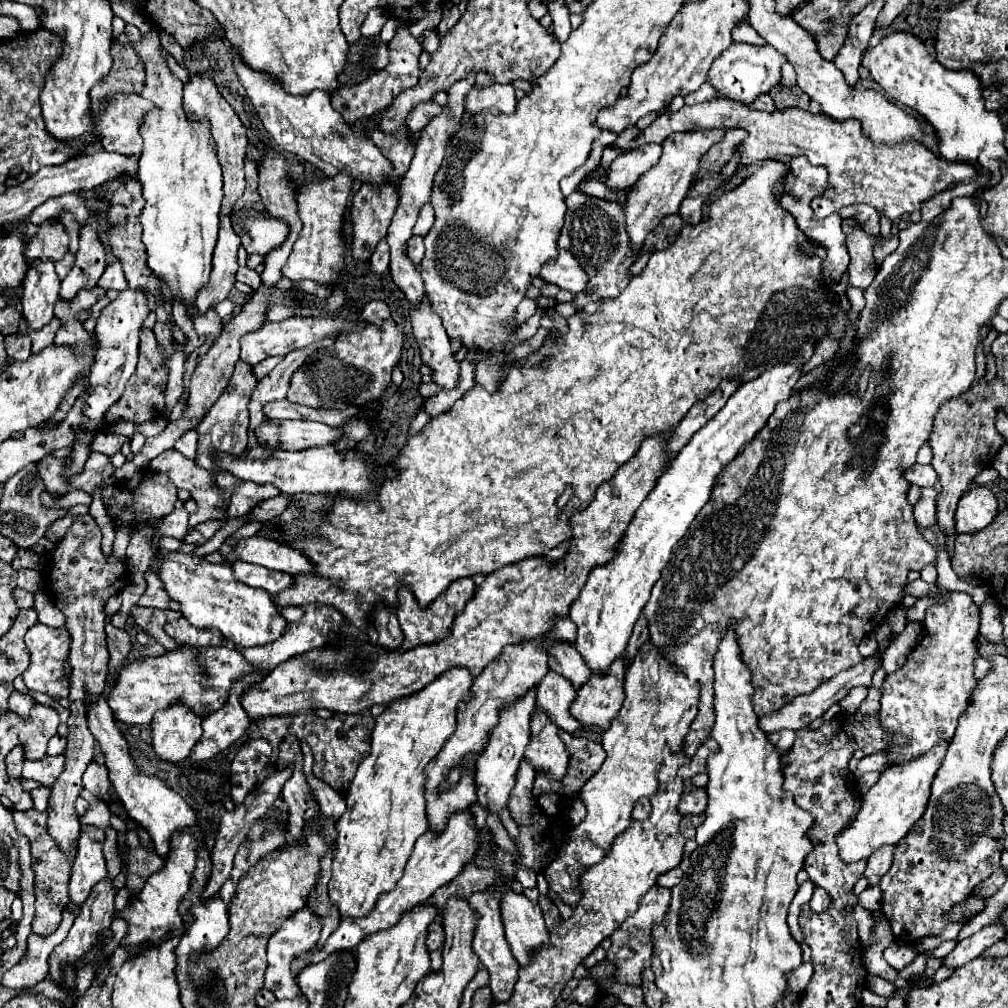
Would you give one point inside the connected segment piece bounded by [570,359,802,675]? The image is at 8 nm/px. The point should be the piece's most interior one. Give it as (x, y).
(615, 594)

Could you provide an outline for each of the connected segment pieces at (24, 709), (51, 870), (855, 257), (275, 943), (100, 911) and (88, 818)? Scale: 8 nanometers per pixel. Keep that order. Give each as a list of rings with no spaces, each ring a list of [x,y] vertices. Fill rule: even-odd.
[[[12,691],[12,695],[10,695],[10,701],[8,701],[8,707],[14,711],[14,713],[18,713],[20,717],[28,717],[30,715],[30,709],[32,707],[36,707],[36,701],[30,697],[30,695],[26,695],[26,693],[20,693],[20,691]]]
[[[28,809],[28,811],[12,811],[12,815],[14,815],[14,823],[16,823],[18,833],[24,833],[30,839],[30,847],[32,847],[32,869],[36,873],[36,881],[34,881],[36,904],[32,932],[47,936],[59,927],[64,907],[70,901],[68,881],[70,881],[74,857],[68,857],[68,853],[60,853],[60,849],[56,849],[56,843],[52,841],[52,837],[48,837],[46,813],[40,813],[36,809]]]
[[[846,219],[842,222],[842,230],[846,235],[846,245],[850,251],[850,285],[866,289],[876,275],[876,263],[872,255],[872,243],[864,235],[856,219]]]
[[[308,907],[300,909],[300,913],[294,913],[292,919],[284,921],[280,929],[270,937],[267,945],[268,969],[266,969],[266,983],[264,987],[272,991],[278,999],[296,999],[302,995],[298,979],[292,973],[292,961],[296,955],[312,951],[320,939],[320,919],[308,911]]]
[[[104,877],[98,881],[88,899],[80,905],[80,913],[68,933],[68,937],[52,951],[48,963],[50,963],[50,973],[64,961],[64,957],[72,957],[72,961],[80,961],[80,957],[96,943],[98,931],[104,927],[110,927],[112,915],[114,915],[114,881],[110,877]]]
[[[86,789],[82,790],[80,796],[89,803],[88,811],[79,816],[81,825],[94,825],[101,829],[111,828],[110,817],[112,813],[109,811],[108,806]]]

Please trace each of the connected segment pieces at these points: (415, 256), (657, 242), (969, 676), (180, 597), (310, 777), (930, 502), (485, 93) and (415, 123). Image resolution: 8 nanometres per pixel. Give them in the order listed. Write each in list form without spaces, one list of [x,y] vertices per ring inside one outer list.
[[[412,237],[412,241],[408,241],[408,255],[412,257],[412,263],[418,265],[424,257],[424,239],[422,237]]]
[[[574,191],[570,197],[566,197],[566,201],[568,201],[568,205],[566,205],[568,209],[566,209],[564,227],[560,231],[558,247],[568,249],[578,259],[582,269],[588,273],[586,289],[574,297],[578,311],[582,311],[582,307],[592,303],[592,301],[618,297],[628,287],[628,283],[632,279],[630,267],[636,261],[636,257],[640,257],[644,253],[652,253],[656,249],[666,249],[678,237],[682,227],[686,225],[684,219],[676,213],[672,225],[660,223],[660,227],[656,231],[648,233],[642,249],[638,253],[634,253],[632,245],[630,245],[630,237],[626,233],[626,219],[624,219],[626,217],[624,215],[626,203],[592,197],[592,195],[586,195],[582,191]]]
[[[940,593],[948,595],[950,601],[926,609],[924,635],[920,643],[912,649],[906,663],[896,673],[886,675],[882,685],[882,709],[878,719],[880,725],[892,733],[886,747],[888,765],[892,761],[898,765],[910,763],[940,741],[950,743],[958,727],[958,717],[966,713],[970,697],[978,687],[974,661],[980,655],[976,645],[980,607],[968,593]]]
[[[168,553],[162,563],[160,579],[170,599],[180,603],[184,617],[198,629],[218,629],[224,639],[236,647],[254,647],[274,643],[284,635],[286,619],[278,613],[272,595],[264,589],[254,589],[234,579],[228,565],[214,565],[206,559],[192,557],[190,553]]]
[[[301,742],[303,752],[303,771],[310,789],[319,805],[321,815],[332,817],[335,821],[346,811],[346,801],[343,793],[332,789],[325,782],[317,778],[312,772],[313,756],[310,747]]]
[[[922,489],[920,501],[914,505],[914,517],[920,527],[932,527],[936,523],[936,491]]]
[[[492,83],[488,87],[474,85],[466,97],[466,111],[480,113],[484,109],[498,109],[502,113],[514,113],[516,103],[518,101],[512,85],[500,85],[500,83]]]
[[[428,101],[428,103],[424,103],[424,105],[418,105],[416,109],[412,109],[412,117],[408,117],[408,127],[410,127],[410,131],[412,131],[412,133],[414,133],[414,131],[422,131],[422,129],[428,125],[428,121],[430,121],[432,117],[440,115],[440,113],[444,113],[444,107],[436,105],[434,101]]]

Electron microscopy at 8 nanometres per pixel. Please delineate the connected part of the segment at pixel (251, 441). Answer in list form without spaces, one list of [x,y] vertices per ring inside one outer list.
[[[310,345],[310,347],[300,349],[300,351],[288,353],[264,379],[258,381],[256,393],[252,393],[252,401],[250,401],[250,424],[247,445],[249,448],[259,446],[253,429],[258,429],[258,425],[266,419],[264,417],[264,405],[270,403],[270,401],[286,397],[292,373],[302,365],[302,361],[308,357],[308,353],[316,351],[316,347],[318,345]]]

